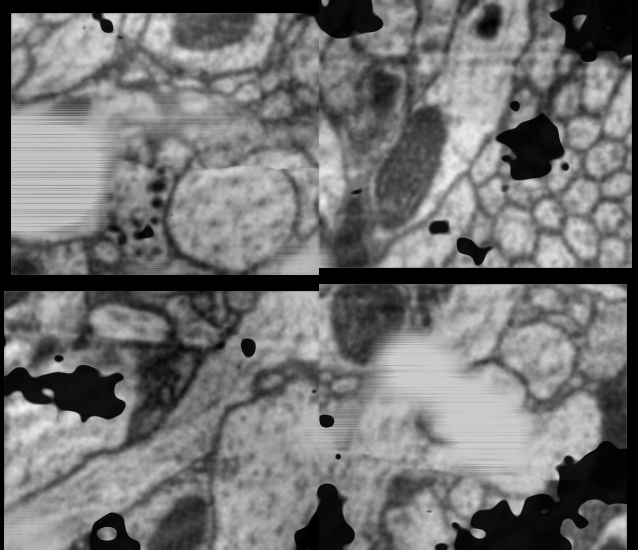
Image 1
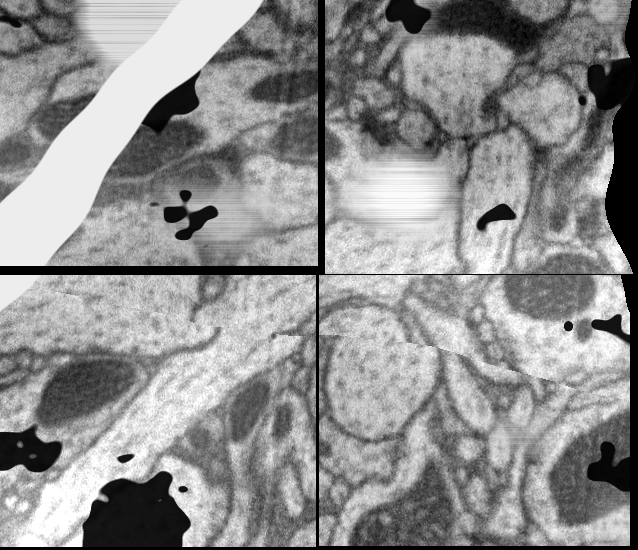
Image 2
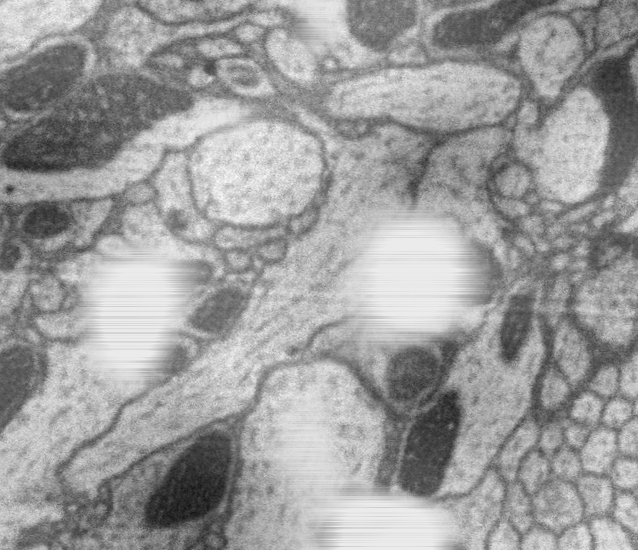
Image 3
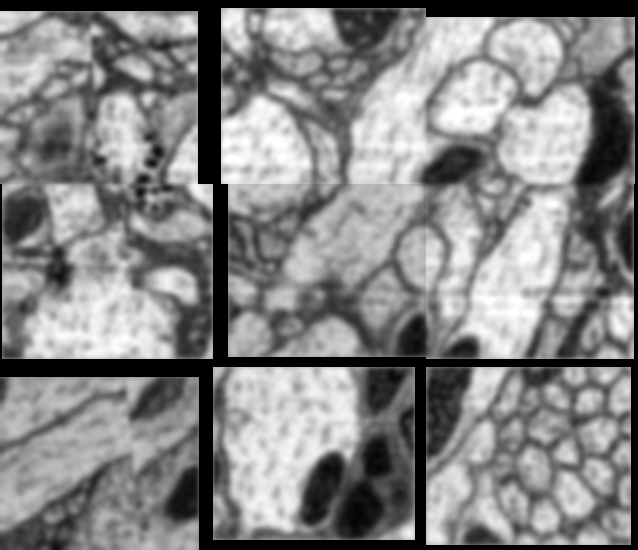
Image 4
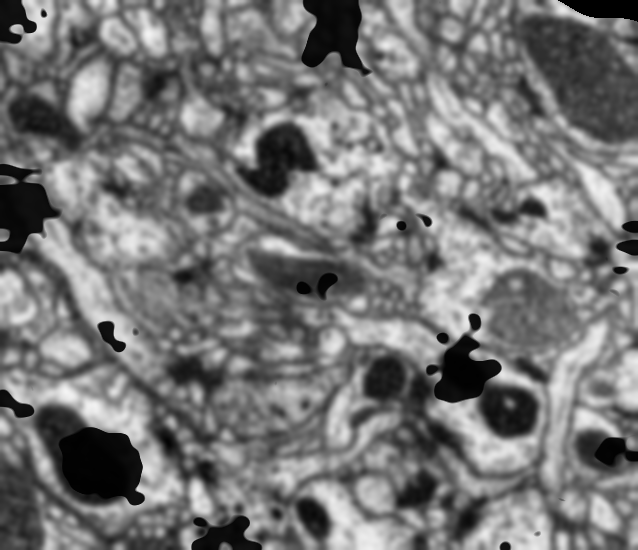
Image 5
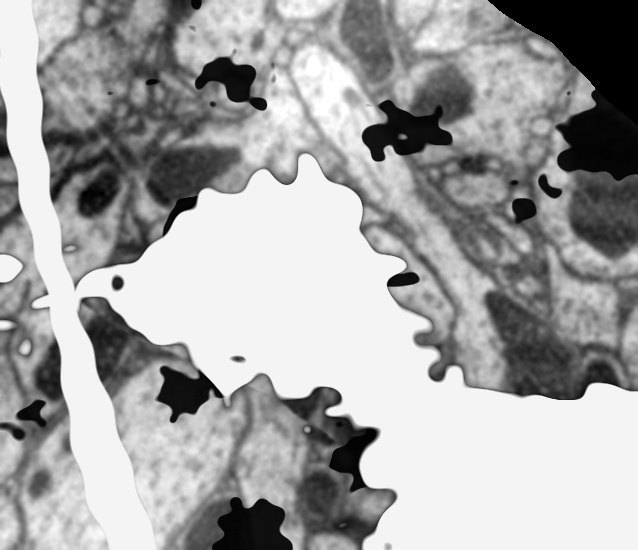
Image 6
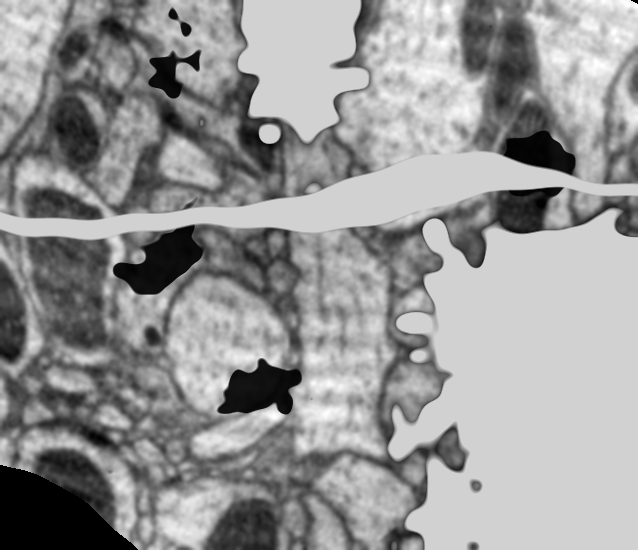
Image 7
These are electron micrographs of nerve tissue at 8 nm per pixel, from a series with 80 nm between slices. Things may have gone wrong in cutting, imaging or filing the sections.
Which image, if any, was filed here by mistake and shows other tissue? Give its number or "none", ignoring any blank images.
5

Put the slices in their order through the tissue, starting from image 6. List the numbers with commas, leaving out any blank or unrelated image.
6, 3, 2, 7, 1, 4

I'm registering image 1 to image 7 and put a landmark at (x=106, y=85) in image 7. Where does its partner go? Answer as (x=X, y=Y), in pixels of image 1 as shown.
(x=16, y=330)

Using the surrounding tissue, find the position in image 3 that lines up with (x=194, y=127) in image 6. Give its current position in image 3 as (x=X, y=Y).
(x=505, y=234)

